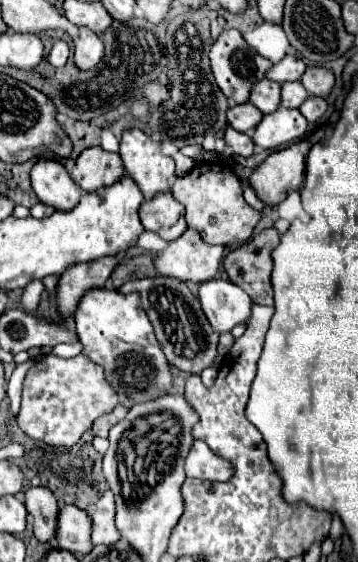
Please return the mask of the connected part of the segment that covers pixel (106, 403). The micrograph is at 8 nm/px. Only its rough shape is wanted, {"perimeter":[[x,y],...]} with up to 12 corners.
{"perimeter":[[85,354],[39,358],[17,424],[69,448],[117,404]]}

